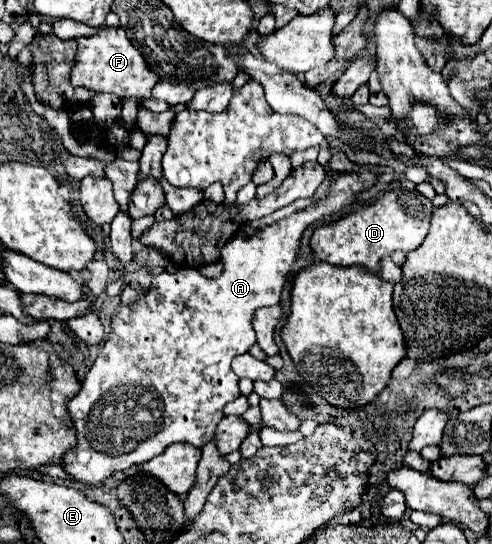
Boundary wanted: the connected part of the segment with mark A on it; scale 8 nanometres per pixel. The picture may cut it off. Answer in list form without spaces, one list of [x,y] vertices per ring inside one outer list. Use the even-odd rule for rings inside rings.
[[[365,168],[343,170],[333,182],[325,200],[299,210],[271,226],[265,226],[251,238],[235,236],[221,248],[223,272],[215,278],[203,276],[197,268],[179,268],[179,272],[161,272],[151,280],[151,292],[139,298],[131,306],[119,306],[113,316],[111,334],[105,340],[95,364],[89,368],[81,390],[67,400],[67,412],[77,430],[77,446],[63,454],[59,466],[71,480],[99,484],[111,478],[115,472],[123,472],[133,464],[149,462],[159,456],[169,444],[187,442],[195,448],[203,448],[213,432],[215,424],[223,418],[227,402],[239,398],[239,378],[231,370],[235,356],[245,354],[255,344],[255,310],[279,304],[279,296],[291,264],[297,258],[297,248],[305,228],[327,214],[341,212],[353,204],[353,194],[373,186],[377,174]]]

